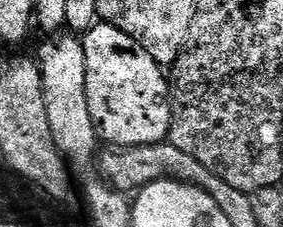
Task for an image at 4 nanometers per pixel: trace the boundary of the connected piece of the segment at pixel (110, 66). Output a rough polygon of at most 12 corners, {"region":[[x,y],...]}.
{"region":[[84,33],[87,106],[106,145],[168,141],[171,84],[135,40]]}

